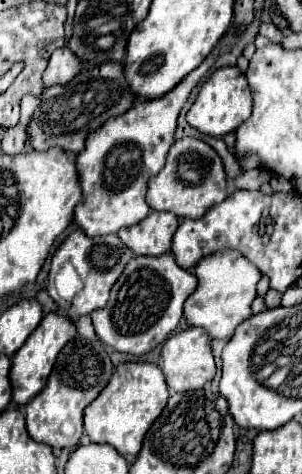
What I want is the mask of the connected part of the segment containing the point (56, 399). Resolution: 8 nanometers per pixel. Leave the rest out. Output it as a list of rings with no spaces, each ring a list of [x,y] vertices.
[[[79,316],[73,322],[77,324],[79,336],[71,340],[57,356],[47,386],[29,404],[25,404],[27,432],[35,442],[53,448],[71,448],[79,444],[79,438],[83,434],[83,410],[99,396],[113,374],[113,364],[103,350],[97,334],[93,332],[91,318]]]

